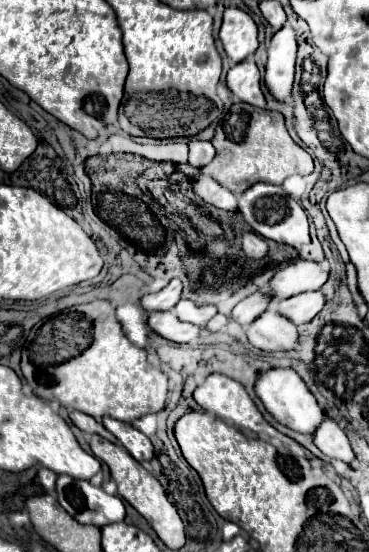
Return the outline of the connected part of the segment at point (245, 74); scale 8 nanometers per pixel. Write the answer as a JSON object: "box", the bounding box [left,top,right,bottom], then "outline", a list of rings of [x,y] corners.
{"box":[226,58,266,108],"outline":[[[246,58],[228,70],[226,86],[242,102],[254,104],[258,108],[266,106],[266,100],[264,100],[264,94],[260,88],[260,72],[252,58]]]}

